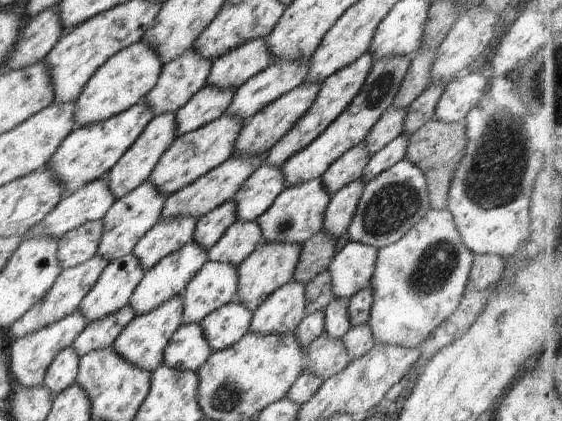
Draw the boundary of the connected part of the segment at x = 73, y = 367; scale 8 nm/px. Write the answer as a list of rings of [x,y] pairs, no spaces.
[[[70,347],[63,349],[46,370],[43,385],[52,395],[58,395],[75,384],[79,372],[79,357]]]

